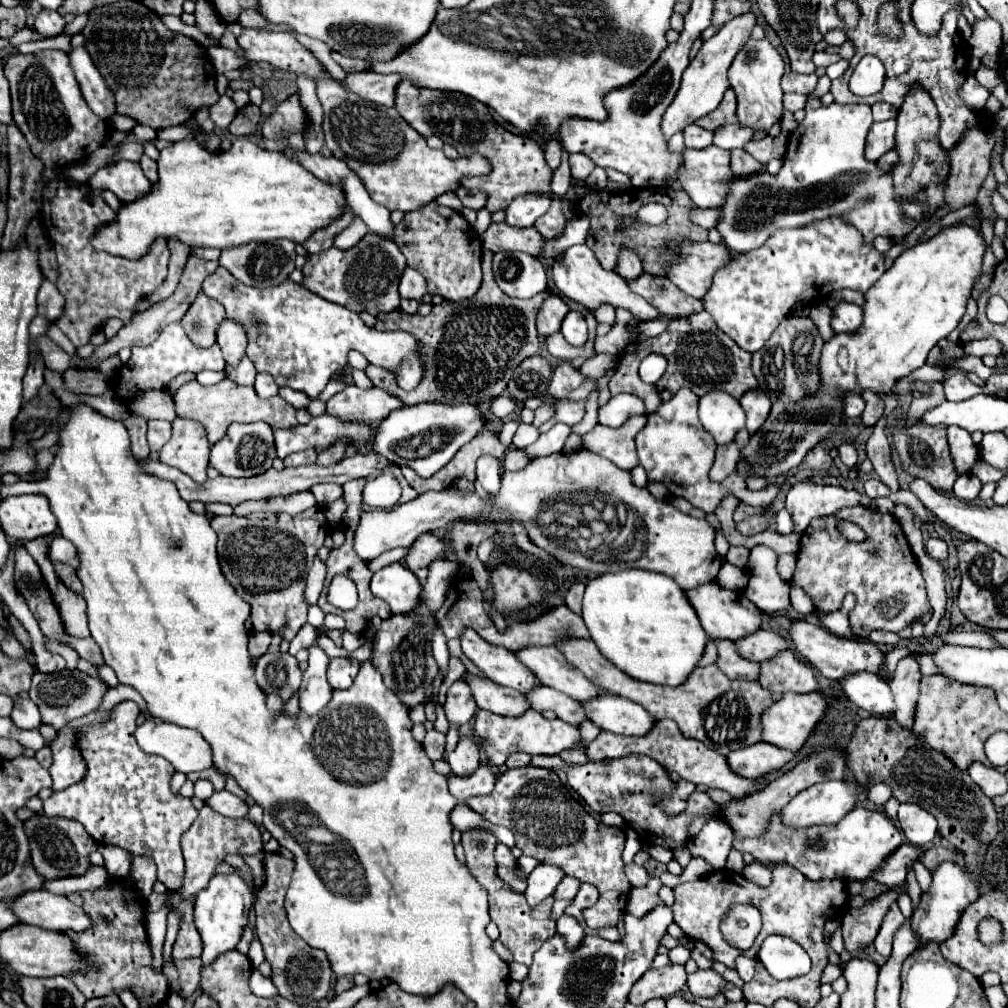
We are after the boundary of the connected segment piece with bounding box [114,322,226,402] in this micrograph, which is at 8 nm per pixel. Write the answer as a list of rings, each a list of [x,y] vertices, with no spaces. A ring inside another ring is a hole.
[[[172,322],[160,332],[158,340],[152,342],[150,346],[132,348],[132,358],[126,364],[122,364],[122,368],[118,370],[120,384],[114,384],[114,394],[120,402],[130,402],[130,400],[140,398],[140,394],[146,390],[164,390],[168,382],[182,372],[224,370],[224,364],[226,362],[216,344],[210,348],[198,348],[188,340],[184,328],[178,322]]]

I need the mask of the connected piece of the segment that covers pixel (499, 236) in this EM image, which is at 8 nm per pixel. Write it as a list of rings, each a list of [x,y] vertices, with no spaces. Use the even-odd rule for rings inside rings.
[[[500,222],[500,224],[490,224],[490,228],[482,234],[482,246],[492,252],[520,250],[540,258],[544,248],[544,238],[542,240],[540,238],[542,236],[536,228],[512,228]]]

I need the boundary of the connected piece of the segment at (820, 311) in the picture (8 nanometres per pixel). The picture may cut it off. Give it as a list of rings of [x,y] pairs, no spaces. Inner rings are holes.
[[[822,304],[820,308],[812,308],[810,316],[816,320],[816,326],[818,326],[822,338],[830,340],[834,336],[834,330],[830,328],[830,308],[826,304]]]

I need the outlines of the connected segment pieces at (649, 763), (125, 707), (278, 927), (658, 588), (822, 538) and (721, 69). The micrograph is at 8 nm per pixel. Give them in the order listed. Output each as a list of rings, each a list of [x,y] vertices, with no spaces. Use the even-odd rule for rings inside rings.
[[[632,754],[632,756],[626,756],[626,758],[608,760],[608,762],[602,762],[602,764],[586,762],[582,766],[566,766],[559,755],[536,755],[532,756],[530,765],[550,770],[564,770],[568,774],[570,788],[574,788],[580,794],[580,798],[596,814],[604,814],[604,812],[620,814],[626,820],[626,824],[632,826],[632,830],[640,834],[640,842],[646,844],[646,846],[662,846],[662,848],[668,848],[668,850],[684,848],[686,842],[688,842],[686,828],[694,820],[694,816],[698,814],[698,816],[710,816],[712,818],[712,816],[718,814],[718,804],[712,802],[706,792],[694,792],[688,798],[688,806],[686,806],[686,812],[682,816],[676,816],[676,818],[666,816],[656,806],[656,802],[652,802],[654,798],[652,798],[650,792],[668,792],[674,782],[666,776],[664,768],[648,756]]]
[[[120,702],[106,724],[92,726],[80,736],[80,750],[88,764],[88,774],[78,784],[53,792],[44,802],[44,814],[48,818],[80,822],[96,842],[120,846],[134,856],[150,856],[156,862],[158,880],[174,892],[184,874],[180,838],[196,820],[198,810],[190,798],[172,792],[170,780],[176,772],[172,764],[160,756],[142,752],[136,744],[134,730],[138,714],[136,702]]]
[[[266,854],[266,882],[258,892],[256,912],[256,936],[264,948],[264,956],[272,966],[272,982],[278,994],[290,1002],[316,1002],[320,1004],[330,992],[332,968],[326,954],[318,948],[308,946],[288,924],[284,910],[284,896],[290,884],[294,862],[280,854]]]
[[[622,570],[594,578],[586,586],[582,618],[592,640],[610,662],[636,680],[652,684],[684,684],[708,642],[686,592],[670,576],[648,570]]]
[[[860,504],[812,520],[800,540],[798,566],[792,582],[810,596],[814,608],[822,614],[840,610],[846,592],[854,592],[858,604],[848,614],[848,620],[852,634],[862,640],[868,638],[874,630],[888,630],[898,634],[930,612],[924,578],[900,522],[892,514],[876,512]],[[838,520],[858,524],[866,532],[868,540],[846,540],[838,532]]]
[[[752,12],[736,16],[730,22],[726,22],[716,36],[712,36],[710,40],[706,40],[702,44],[702,48],[696,54],[696,58],[684,70],[680,90],[678,90],[674,102],[668,106],[668,110],[666,110],[664,118],[662,118],[662,132],[664,132],[666,138],[674,136],[676,132],[684,130],[686,126],[694,124],[698,118],[702,118],[708,112],[712,112],[712,110],[718,108],[724,92],[730,88],[730,84],[728,84],[728,68],[730,68],[734,56],[738,54],[738,50],[750,38],[750,32],[752,32],[754,24],[756,24],[756,18],[754,18]]]

